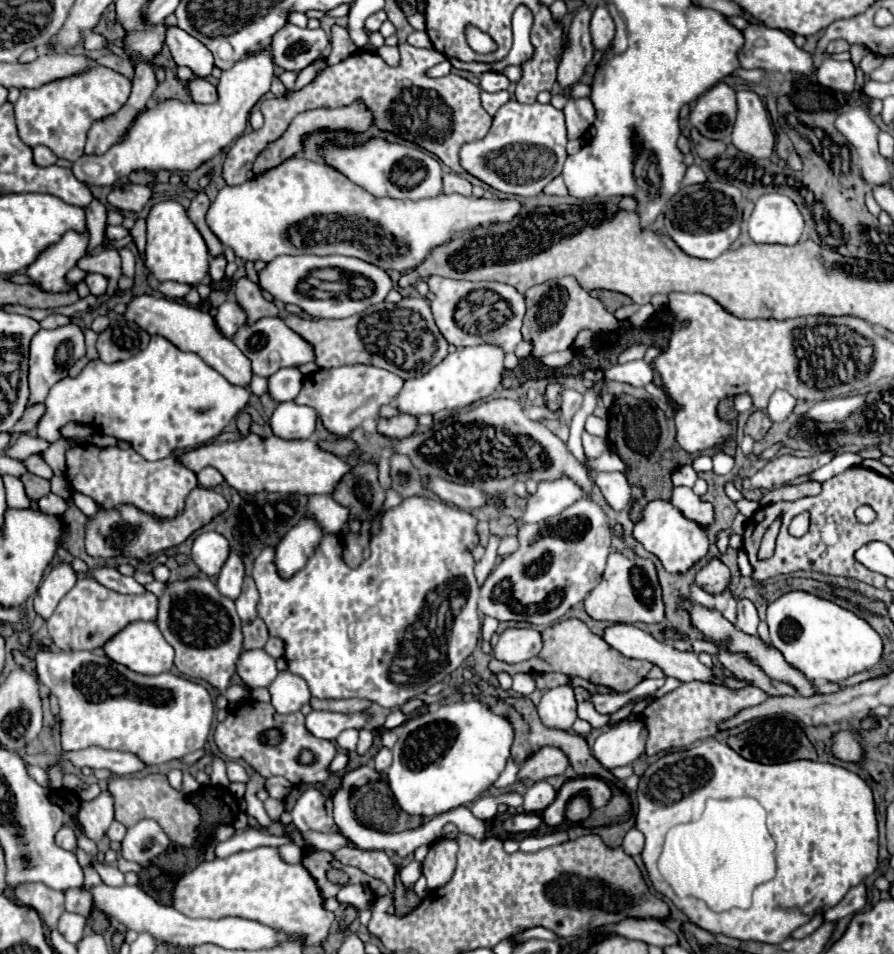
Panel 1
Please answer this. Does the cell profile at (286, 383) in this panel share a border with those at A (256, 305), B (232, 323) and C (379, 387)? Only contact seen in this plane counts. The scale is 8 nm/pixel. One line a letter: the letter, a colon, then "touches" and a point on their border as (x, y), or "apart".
A: apart
B: apart
C: touches (300, 389)

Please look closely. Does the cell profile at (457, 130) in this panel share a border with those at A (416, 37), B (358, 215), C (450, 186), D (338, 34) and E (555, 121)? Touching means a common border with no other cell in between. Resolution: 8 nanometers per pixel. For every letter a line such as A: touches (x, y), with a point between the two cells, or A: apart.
A: touches (416, 46)
B: touches (237, 184)
C: touches (456, 172)
D: touches (343, 59)
E: touches (472, 141)

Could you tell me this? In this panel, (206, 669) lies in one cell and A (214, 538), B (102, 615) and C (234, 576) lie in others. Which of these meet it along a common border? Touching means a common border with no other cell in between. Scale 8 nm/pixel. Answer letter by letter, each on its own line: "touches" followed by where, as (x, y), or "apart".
A: touches (205, 576)
B: touches (157, 609)
C: touches (221, 593)

